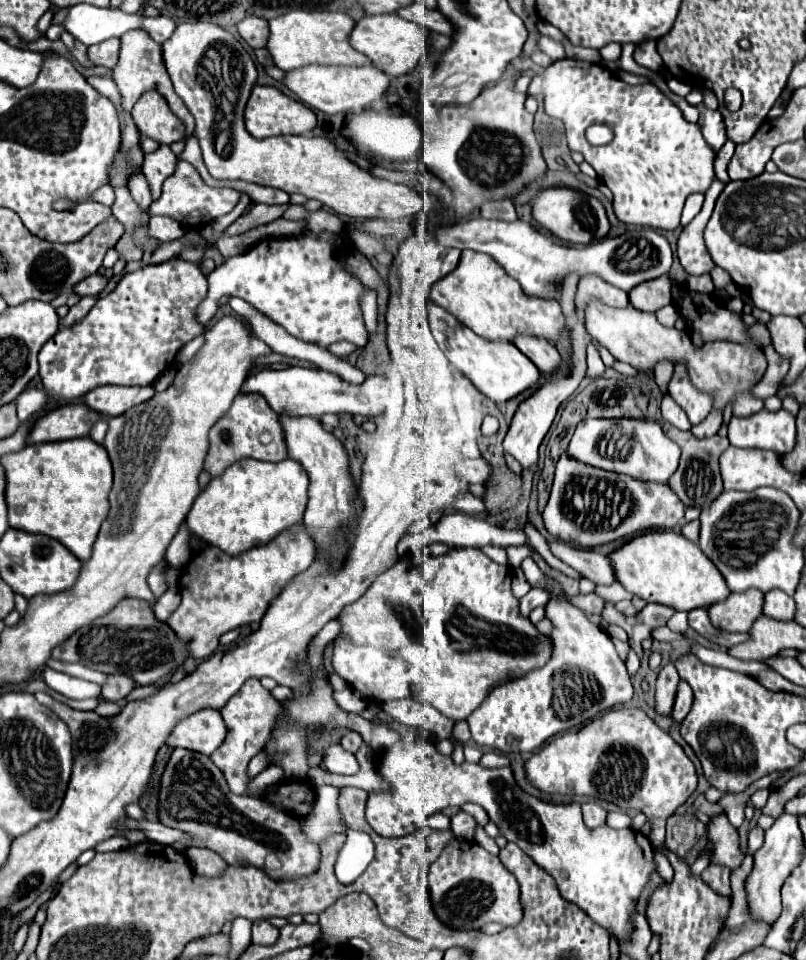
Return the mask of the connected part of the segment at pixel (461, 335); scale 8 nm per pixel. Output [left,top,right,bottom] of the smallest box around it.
[428,302,540,404]

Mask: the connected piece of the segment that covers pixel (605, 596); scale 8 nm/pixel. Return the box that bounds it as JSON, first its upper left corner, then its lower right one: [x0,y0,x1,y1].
[596,584,632,602]

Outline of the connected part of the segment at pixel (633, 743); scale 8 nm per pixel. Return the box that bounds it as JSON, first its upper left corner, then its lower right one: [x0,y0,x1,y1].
[526,708,698,848]

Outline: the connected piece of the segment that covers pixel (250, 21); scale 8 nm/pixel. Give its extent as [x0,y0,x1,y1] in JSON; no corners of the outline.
[238,16,268,48]

